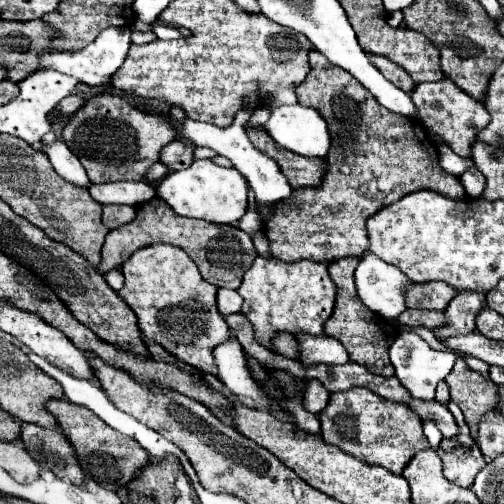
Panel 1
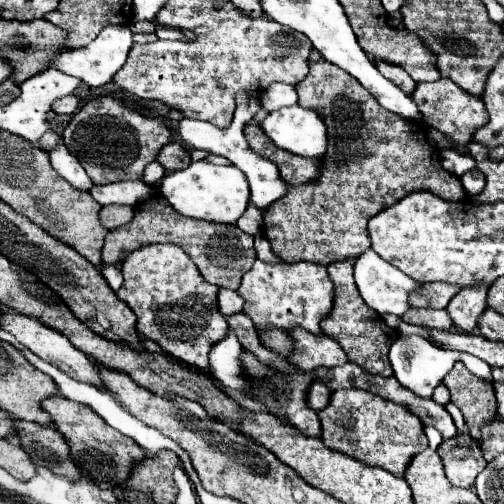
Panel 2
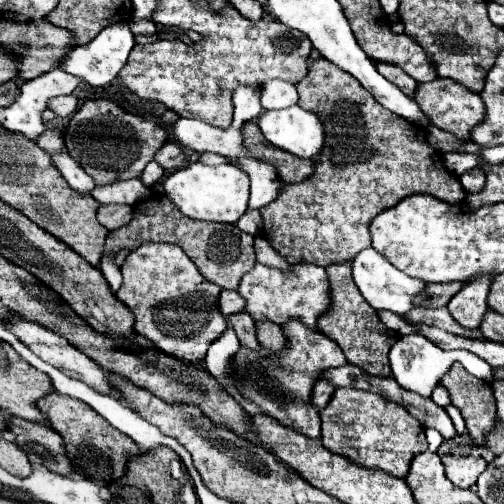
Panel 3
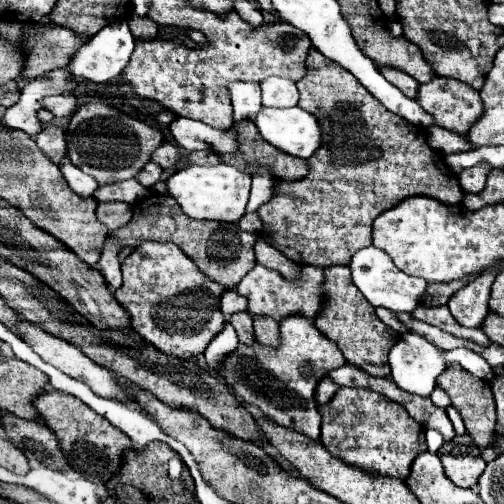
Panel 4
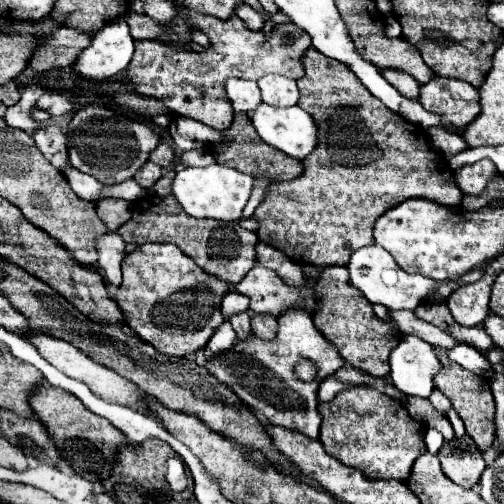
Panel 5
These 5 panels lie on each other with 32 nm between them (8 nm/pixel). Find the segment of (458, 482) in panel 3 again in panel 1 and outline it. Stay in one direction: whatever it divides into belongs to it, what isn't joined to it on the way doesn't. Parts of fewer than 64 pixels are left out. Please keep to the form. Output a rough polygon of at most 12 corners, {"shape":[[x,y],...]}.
{"shape":[[470,434],[444,438],[444,476],[470,488],[486,466]]}

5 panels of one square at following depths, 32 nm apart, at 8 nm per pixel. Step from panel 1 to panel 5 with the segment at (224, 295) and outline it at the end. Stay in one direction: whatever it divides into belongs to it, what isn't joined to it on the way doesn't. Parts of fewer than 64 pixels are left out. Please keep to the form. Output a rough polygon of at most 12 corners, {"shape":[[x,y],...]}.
{"shape":[[236,290],[224,294],[220,308],[228,320],[248,310],[248,298]]}

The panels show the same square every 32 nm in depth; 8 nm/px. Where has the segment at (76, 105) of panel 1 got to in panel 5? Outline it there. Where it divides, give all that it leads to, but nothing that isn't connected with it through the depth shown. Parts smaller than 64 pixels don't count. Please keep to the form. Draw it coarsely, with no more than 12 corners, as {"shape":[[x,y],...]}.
{"shape":[[44,94],[42,110],[62,116],[74,108],[74,100],[62,94]]}

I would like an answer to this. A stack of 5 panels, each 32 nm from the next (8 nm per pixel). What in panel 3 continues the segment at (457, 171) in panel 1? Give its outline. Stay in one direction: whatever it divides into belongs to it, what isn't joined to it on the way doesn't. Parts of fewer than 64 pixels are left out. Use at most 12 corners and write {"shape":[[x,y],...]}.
{"shape":[[466,152],[444,154],[448,172],[460,176],[476,168],[478,156]]}

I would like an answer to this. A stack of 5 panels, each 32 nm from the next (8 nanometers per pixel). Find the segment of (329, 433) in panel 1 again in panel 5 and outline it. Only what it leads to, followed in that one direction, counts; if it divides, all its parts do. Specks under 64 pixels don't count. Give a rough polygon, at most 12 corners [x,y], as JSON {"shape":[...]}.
{"shape":[[374,388],[320,404],[326,452],[404,482],[426,426]]}

